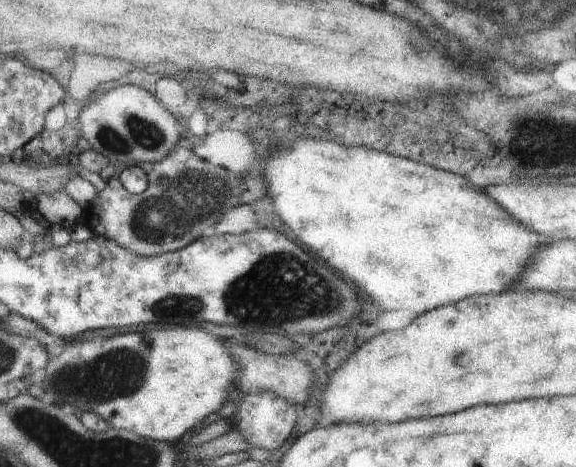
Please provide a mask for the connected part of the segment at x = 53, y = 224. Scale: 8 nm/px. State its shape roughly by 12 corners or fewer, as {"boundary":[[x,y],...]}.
{"boundary":[[66,191],[37,194],[27,205],[51,231],[87,212]]}

